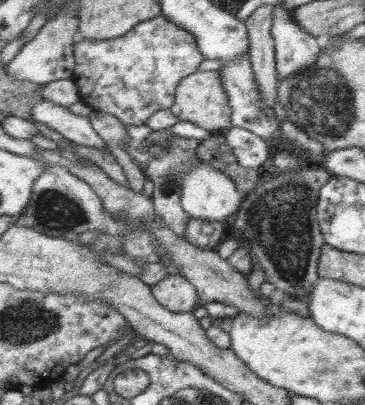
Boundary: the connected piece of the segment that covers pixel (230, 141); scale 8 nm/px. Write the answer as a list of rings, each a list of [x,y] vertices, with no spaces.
[[[231,127],[223,133],[223,136],[240,166],[257,168],[268,164],[271,146],[257,134],[241,127]]]

